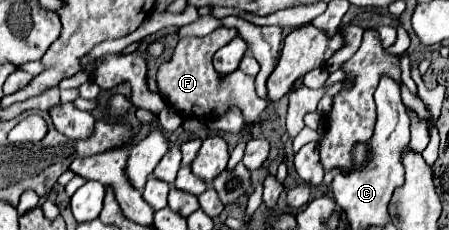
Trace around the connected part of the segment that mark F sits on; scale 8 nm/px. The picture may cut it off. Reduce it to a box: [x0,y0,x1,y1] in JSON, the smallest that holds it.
[157,28,267,122]

